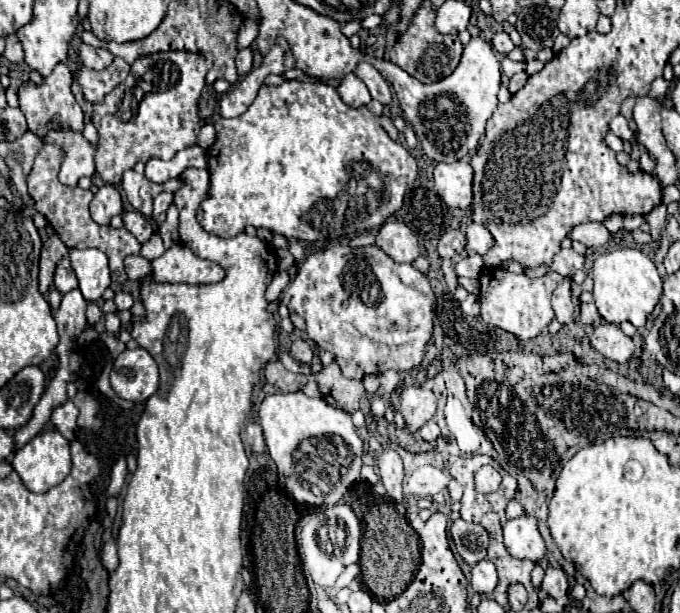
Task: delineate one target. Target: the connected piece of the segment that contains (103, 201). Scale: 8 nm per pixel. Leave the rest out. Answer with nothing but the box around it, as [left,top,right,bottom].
[90,185,122,225]

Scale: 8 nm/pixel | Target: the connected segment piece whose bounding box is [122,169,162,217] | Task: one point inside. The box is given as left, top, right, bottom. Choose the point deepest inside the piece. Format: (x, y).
(140, 192)

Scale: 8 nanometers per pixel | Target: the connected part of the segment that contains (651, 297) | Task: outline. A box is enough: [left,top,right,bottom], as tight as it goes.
[592,247,662,327]

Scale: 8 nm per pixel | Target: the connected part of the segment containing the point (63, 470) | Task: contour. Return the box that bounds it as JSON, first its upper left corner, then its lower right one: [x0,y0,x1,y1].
[12,431,70,493]

